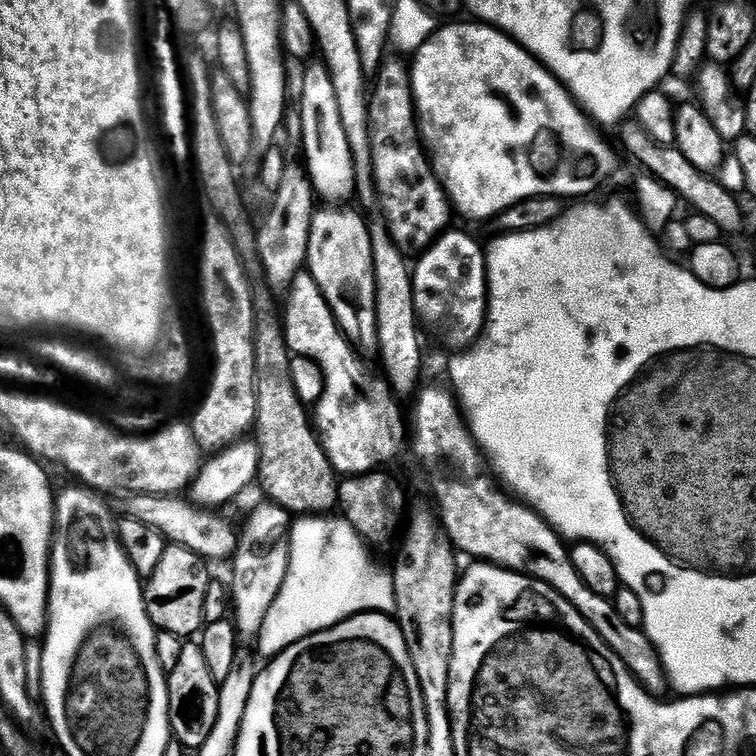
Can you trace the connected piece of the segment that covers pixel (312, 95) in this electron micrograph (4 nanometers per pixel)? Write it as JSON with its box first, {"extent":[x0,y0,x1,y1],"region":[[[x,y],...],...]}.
{"extent":[298,65,356,206],"region":[[[323,65],[312,67],[304,76],[304,84],[302,86],[302,98],[298,111],[301,114],[303,136],[301,149],[306,158],[304,165],[307,169],[315,195],[328,206],[340,206],[346,204],[350,198],[355,195],[356,180],[355,180],[355,164],[353,155],[348,144],[348,138],[342,124],[340,108],[338,106],[338,98],[336,90],[334,90],[332,79],[328,73],[328,69]]]}

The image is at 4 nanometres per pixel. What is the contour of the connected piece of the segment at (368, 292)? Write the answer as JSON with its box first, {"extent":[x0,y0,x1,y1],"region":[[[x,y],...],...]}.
{"extent":[306,208,379,350],"region":[[[322,208],[315,211],[309,234],[309,248],[306,266],[317,286],[322,290],[332,314],[344,331],[344,337],[357,350],[377,347],[379,327],[377,326],[377,286],[372,250],[372,232],[363,218],[346,210],[348,208]]]}

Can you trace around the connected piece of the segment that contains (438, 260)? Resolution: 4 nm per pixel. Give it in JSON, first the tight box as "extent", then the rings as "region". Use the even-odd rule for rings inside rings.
{"extent":[411,231,488,350],"region":[[[445,231],[419,257],[411,269],[413,301],[419,323],[429,328],[452,350],[463,350],[476,343],[484,331],[488,314],[488,265],[486,252],[472,236]]]}

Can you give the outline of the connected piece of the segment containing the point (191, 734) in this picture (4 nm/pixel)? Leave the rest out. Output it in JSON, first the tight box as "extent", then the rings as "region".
{"extent":[168,643,220,750],"region":[[[185,643],[182,658],[178,658],[178,666],[174,666],[168,677],[168,722],[172,725],[172,736],[184,744],[185,749],[198,750],[210,738],[214,730],[214,722],[218,722],[218,702],[220,701],[220,685],[214,674],[210,674],[210,666],[206,666],[206,658],[202,654],[199,643]]]}

